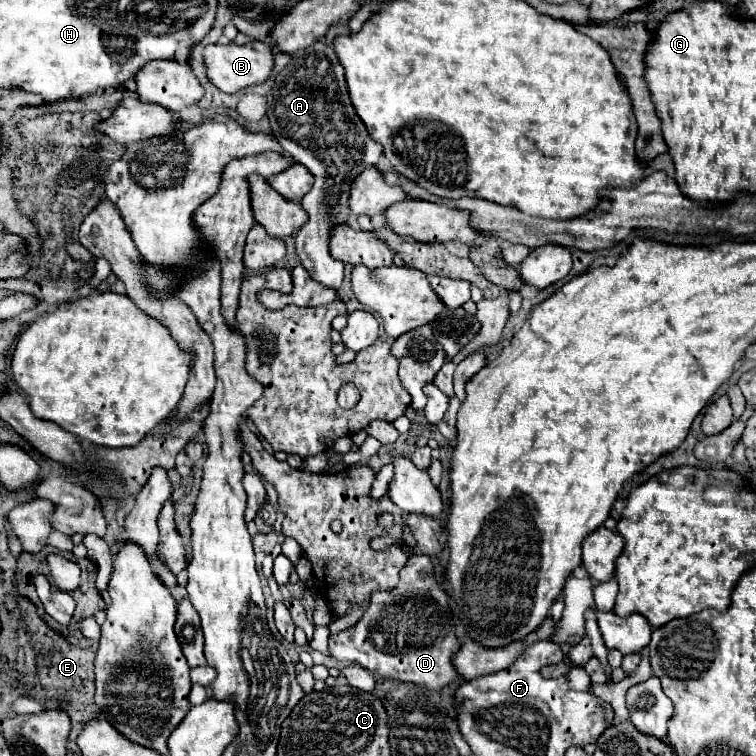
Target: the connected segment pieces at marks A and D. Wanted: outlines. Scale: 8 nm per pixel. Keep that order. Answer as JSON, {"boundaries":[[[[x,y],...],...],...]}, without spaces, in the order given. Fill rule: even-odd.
{"boundaries":[[[[317,41],[315,45],[293,53],[291,61],[275,73],[267,103],[271,129],[281,143],[283,153],[315,175],[313,189],[301,199],[303,209],[309,213],[309,221],[295,237],[297,257],[317,283],[339,289],[343,283],[343,263],[331,257],[329,239],[333,227],[343,225],[349,219],[349,187],[353,185],[353,179],[361,175],[363,169],[377,165],[383,155],[381,145],[371,139],[367,127],[353,111],[345,69],[329,41]]],[[[411,555],[401,569],[399,585],[391,591],[373,593],[371,605],[357,625],[329,637],[329,653],[339,661],[359,663],[385,679],[441,691],[445,685],[459,681],[459,673],[453,667],[459,639],[451,627],[449,611],[449,597],[435,579],[431,557]]]]}

